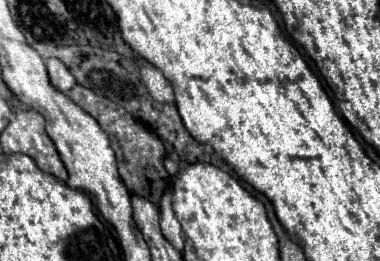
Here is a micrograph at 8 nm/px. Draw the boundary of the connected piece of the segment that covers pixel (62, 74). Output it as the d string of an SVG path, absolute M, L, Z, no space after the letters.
M48 59L46 67L48 67L48 77L52 87L58 89L60 93L68 93L76 85L76 79L72 77L72 73L58 59Z

